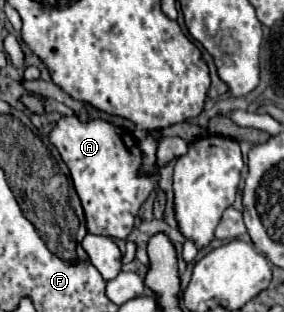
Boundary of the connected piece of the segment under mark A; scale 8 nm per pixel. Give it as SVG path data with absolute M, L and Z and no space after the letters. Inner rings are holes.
M69 115L59 119L59 123L51 129L49 139L69 167L73 187L85 211L87 231L111 239L127 239L141 205L159 181L157 175L151 179L139 177L141 151L133 133L103 119L81 123L75 115Z

